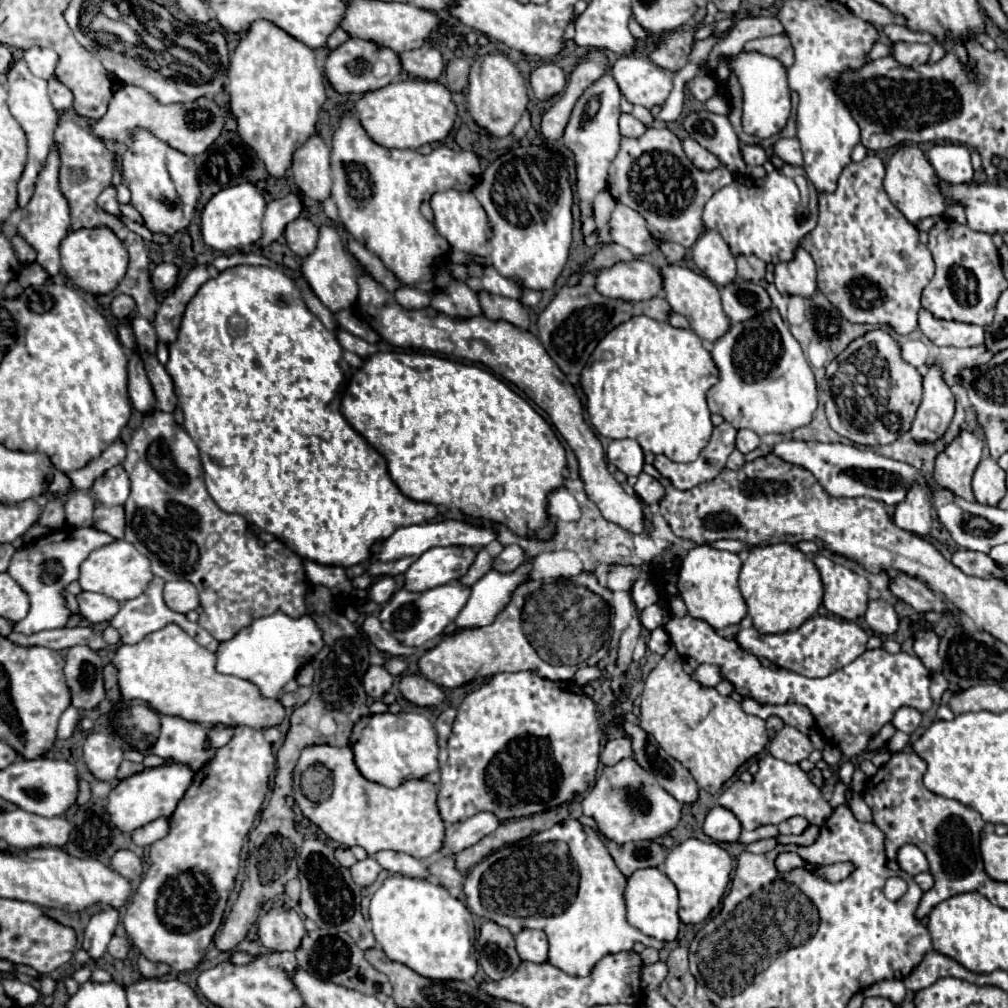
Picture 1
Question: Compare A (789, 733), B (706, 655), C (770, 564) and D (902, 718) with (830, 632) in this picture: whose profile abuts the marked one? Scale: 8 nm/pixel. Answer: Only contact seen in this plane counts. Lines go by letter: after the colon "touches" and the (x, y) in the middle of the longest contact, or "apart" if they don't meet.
A: apart
B: touches (825, 675)
C: touches (783, 631)
D: apart

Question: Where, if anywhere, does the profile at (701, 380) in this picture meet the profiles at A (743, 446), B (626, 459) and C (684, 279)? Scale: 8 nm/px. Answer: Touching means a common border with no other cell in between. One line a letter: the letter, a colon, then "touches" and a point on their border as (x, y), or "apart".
A: apart
B: touches (632, 439)
C: touches (698, 336)

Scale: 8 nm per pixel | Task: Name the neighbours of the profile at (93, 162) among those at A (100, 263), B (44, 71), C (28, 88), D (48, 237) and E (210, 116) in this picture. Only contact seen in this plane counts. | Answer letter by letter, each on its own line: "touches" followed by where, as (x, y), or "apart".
A: touches (96, 227)
B: apart
C: touches (54, 130)
D: touches (60, 188)
E: touches (97, 135)

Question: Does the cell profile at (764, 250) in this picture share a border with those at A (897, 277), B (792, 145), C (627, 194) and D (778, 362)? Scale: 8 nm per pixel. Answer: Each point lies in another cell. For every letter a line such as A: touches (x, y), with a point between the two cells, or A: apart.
A: touches (816, 222)
B: touches (793, 165)
C: touches (709, 199)
D: apart

